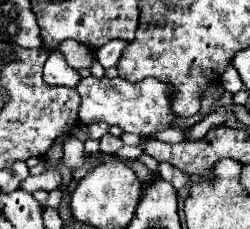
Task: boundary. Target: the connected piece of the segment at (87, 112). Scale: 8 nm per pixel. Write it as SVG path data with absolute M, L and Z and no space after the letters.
M88 76L78 84L78 94L82 96L82 106L80 106L80 120L82 124L92 124L92 122L106 122L106 124L116 124L124 132L138 134L142 138L156 134L160 130L166 130L170 122L174 120L174 114L170 112L170 92L172 88L164 82L158 82L154 78L146 78L142 82L128 82L124 78L94 78Z

